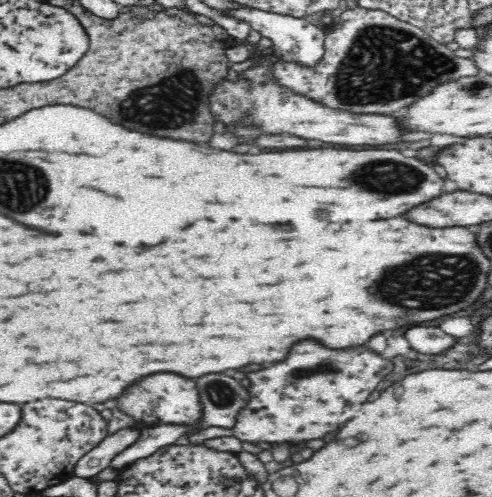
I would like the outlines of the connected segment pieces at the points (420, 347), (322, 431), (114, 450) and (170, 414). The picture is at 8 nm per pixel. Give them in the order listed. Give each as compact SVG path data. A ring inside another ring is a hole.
M416 326L406 332L406 340L410 346L422 354L442 354L456 344L456 338L442 332L440 328Z
M302 340L298 344L294 344L294 348L290 350L290 356L280 362L274 364L270 368L264 368L260 372L250 372L248 378L252 380L252 386L248 390L250 392L250 406L246 406L236 420L236 426L232 430L226 428L206 428L200 430L198 434L192 434L188 440L190 444L204 444L212 438L220 438L220 436L234 436L242 442L250 442L250 444L258 444L258 442L268 442L268 444L282 444L282 442L306 442L306 440L316 440L316 438L324 438L326 434L338 430L348 418L350 414L350 406L360 406L366 402L366 398L376 390L378 382L392 372L392 362L380 358L374 352L368 352L364 348L346 348L346 350L328 350L322 348L322 344L314 342L314 340ZM314 386L358 386L358 388L314 388Z
M124 428L124 430L118 430L116 434L108 436L98 448L88 452L76 464L76 474L80 478L86 478L86 480L90 480L92 476L100 474L102 470L106 470L110 466L112 458L116 454L120 454L124 448L128 448L130 444L134 444L138 436L140 436L140 430L136 430L136 428Z
M158 374L158 376L148 376L146 380L140 380L134 384L134 388L128 388L118 400L118 406L122 414L126 412L128 416L134 418L134 422L144 424L146 428L150 426L160 426L160 424L172 424L172 426L200 426L202 424L202 404L198 396L198 388L194 380L176 376L176 374Z

